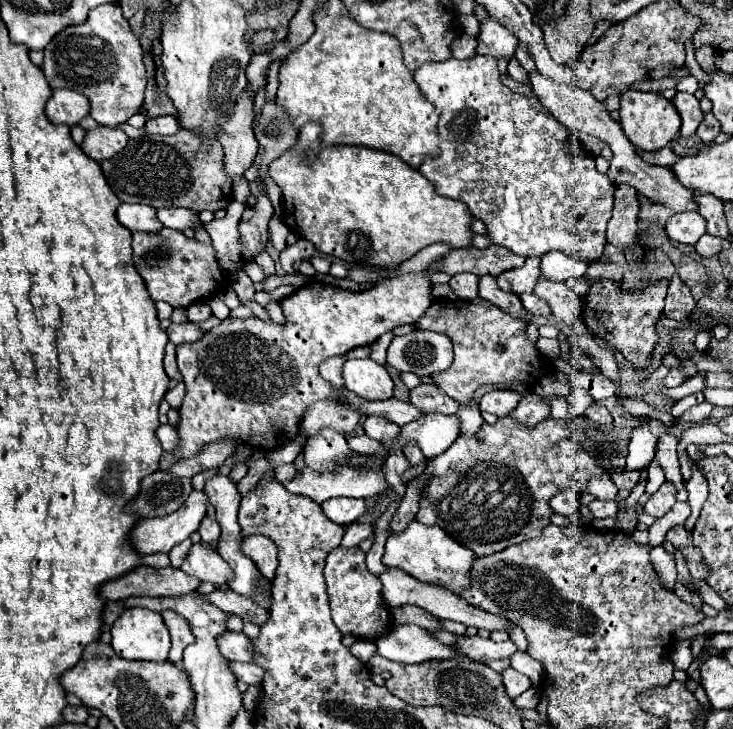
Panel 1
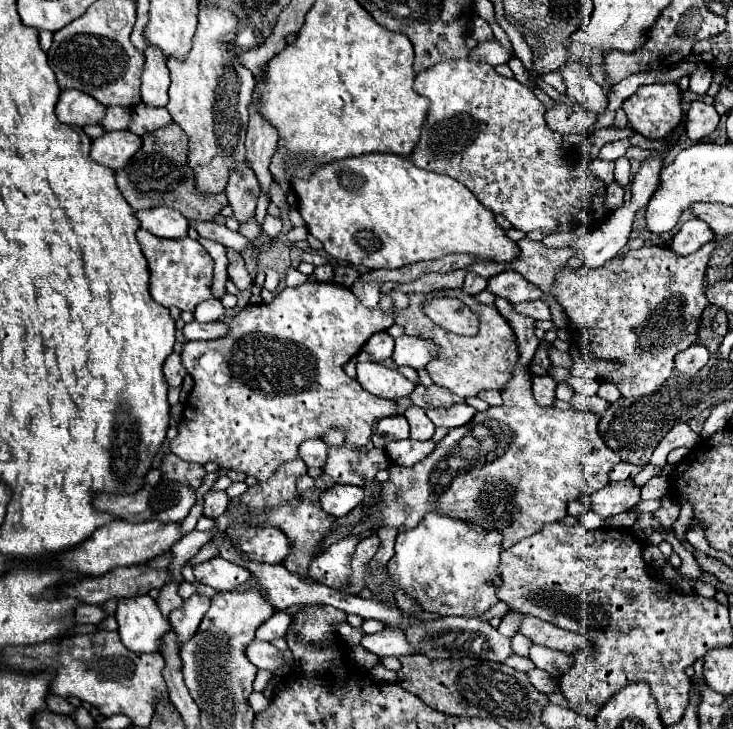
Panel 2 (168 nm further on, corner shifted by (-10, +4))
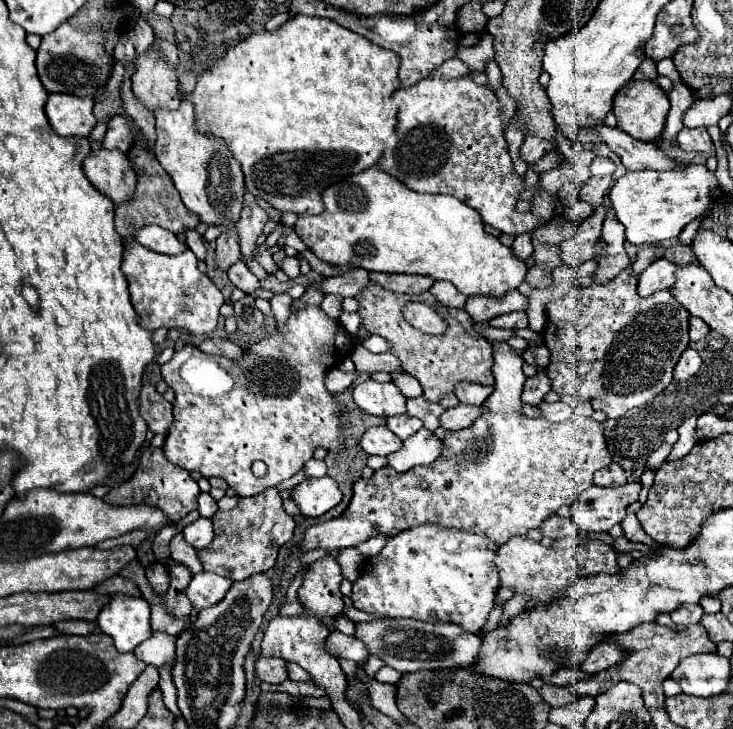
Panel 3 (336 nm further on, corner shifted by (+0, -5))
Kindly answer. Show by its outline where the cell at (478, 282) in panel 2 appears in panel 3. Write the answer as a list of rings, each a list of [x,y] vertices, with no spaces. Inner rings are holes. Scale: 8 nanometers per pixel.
[[[436,281],[430,287],[430,293],[446,307],[464,307],[466,303],[466,297],[460,291],[456,291],[456,287],[448,281]]]

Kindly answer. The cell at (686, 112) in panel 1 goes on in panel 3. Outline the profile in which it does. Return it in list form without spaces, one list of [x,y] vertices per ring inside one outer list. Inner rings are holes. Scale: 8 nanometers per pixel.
[[[704,127],[698,129],[682,129],[676,137],[680,149],[684,151],[696,151],[696,153],[710,153],[714,151],[714,143]]]

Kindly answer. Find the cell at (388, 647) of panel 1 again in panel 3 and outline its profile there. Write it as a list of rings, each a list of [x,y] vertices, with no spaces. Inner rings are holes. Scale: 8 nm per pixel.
[[[338,631],[328,635],[326,651],[332,653],[332,657],[336,657],[336,659],[350,659],[354,663],[364,663],[368,659],[368,649],[362,641],[342,635]]]

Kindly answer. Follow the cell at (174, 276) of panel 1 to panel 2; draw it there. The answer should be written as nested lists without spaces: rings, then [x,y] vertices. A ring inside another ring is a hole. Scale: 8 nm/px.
[[[138,230],[138,242],[142,246],[142,252],[148,260],[150,270],[150,294],[156,302],[170,308],[176,306],[180,310],[194,312],[196,304],[212,298],[212,272],[214,272],[214,260],[204,250],[204,246],[198,240],[192,238],[158,238],[152,236],[148,230]]]

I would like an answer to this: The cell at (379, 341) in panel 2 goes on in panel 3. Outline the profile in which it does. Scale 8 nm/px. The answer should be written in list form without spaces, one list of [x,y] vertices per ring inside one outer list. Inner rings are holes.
[[[332,367],[328,373],[326,373],[326,379],[324,379],[324,385],[330,393],[340,393],[344,389],[348,389],[356,379],[356,373],[344,373],[340,371],[338,367]]]

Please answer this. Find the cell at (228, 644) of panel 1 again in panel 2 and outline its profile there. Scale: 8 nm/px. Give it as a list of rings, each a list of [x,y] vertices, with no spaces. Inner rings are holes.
[[[252,640],[246,648],[246,656],[248,660],[264,670],[272,670],[272,668],[282,668],[284,660],[282,660],[282,652],[278,648],[274,648],[270,642],[262,642],[262,640]]]

